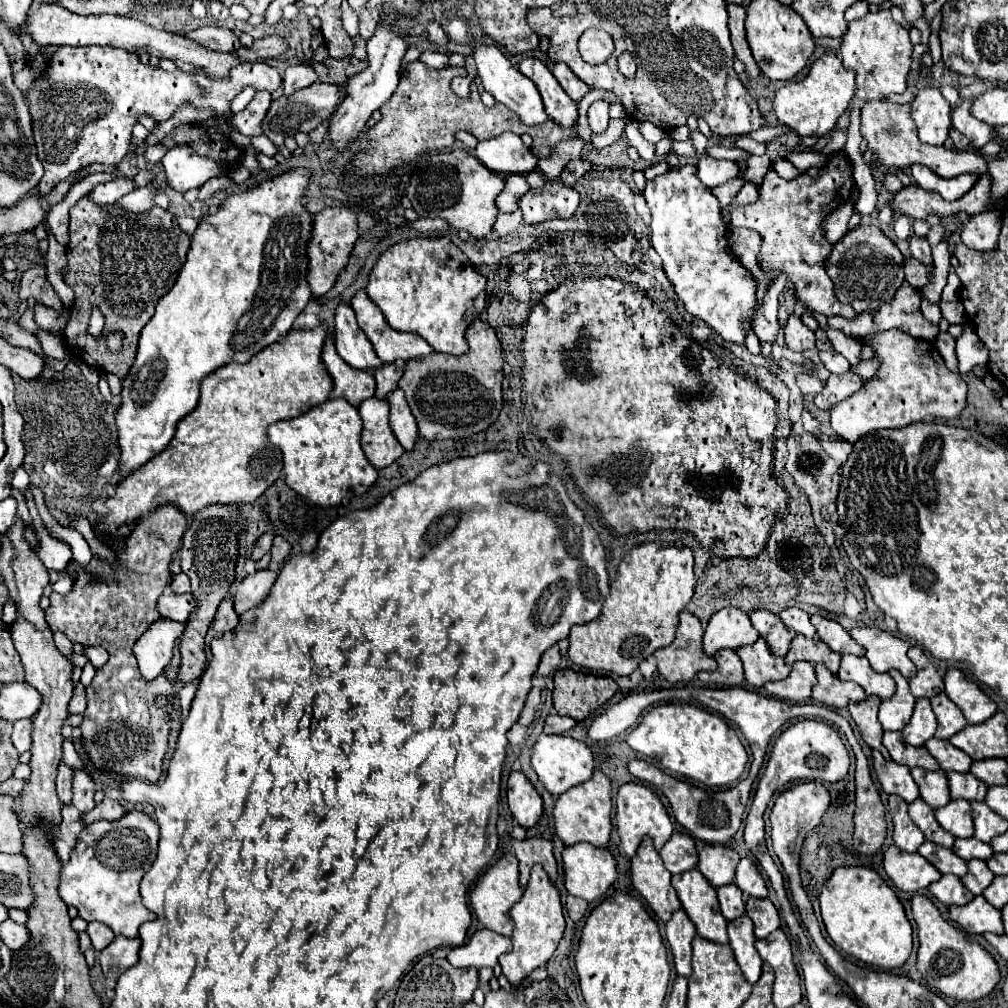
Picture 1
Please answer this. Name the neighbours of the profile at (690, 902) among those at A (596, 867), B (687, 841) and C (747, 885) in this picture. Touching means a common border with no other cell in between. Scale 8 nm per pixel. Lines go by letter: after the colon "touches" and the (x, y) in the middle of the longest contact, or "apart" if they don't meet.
A: apart
B: touches (684, 871)
C: apart

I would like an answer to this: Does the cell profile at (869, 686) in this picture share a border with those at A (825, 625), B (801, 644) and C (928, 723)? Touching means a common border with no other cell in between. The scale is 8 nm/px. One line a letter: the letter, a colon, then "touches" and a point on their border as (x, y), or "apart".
A: touches (852, 654)
B: touches (839, 664)
C: apart

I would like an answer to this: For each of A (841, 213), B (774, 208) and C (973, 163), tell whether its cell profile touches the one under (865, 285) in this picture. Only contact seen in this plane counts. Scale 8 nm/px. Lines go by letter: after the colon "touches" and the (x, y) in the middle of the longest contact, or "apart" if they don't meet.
A: touches (841, 238)
B: touches (833, 284)
C: apart

